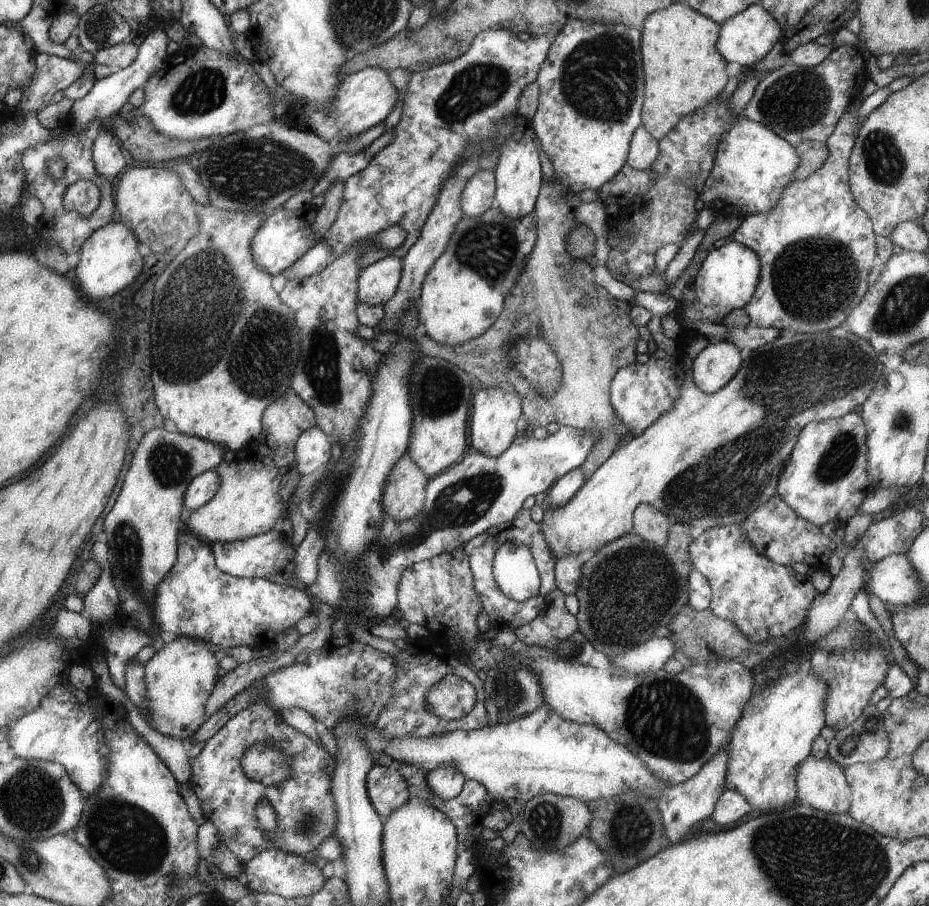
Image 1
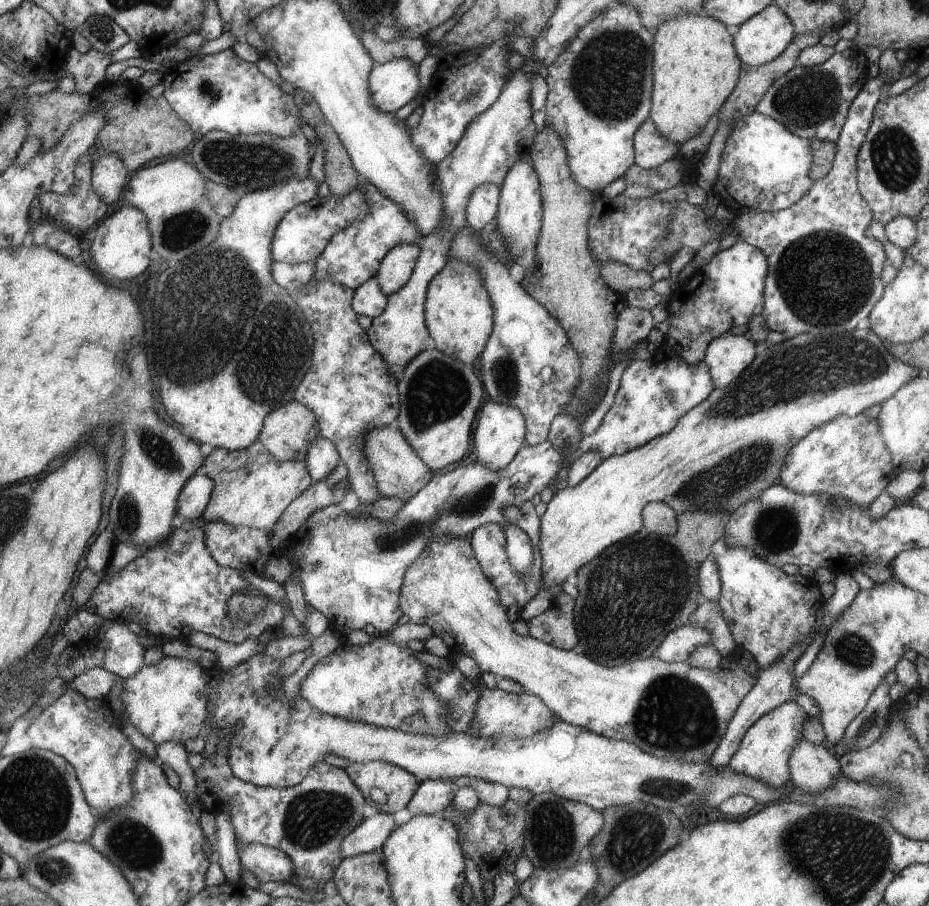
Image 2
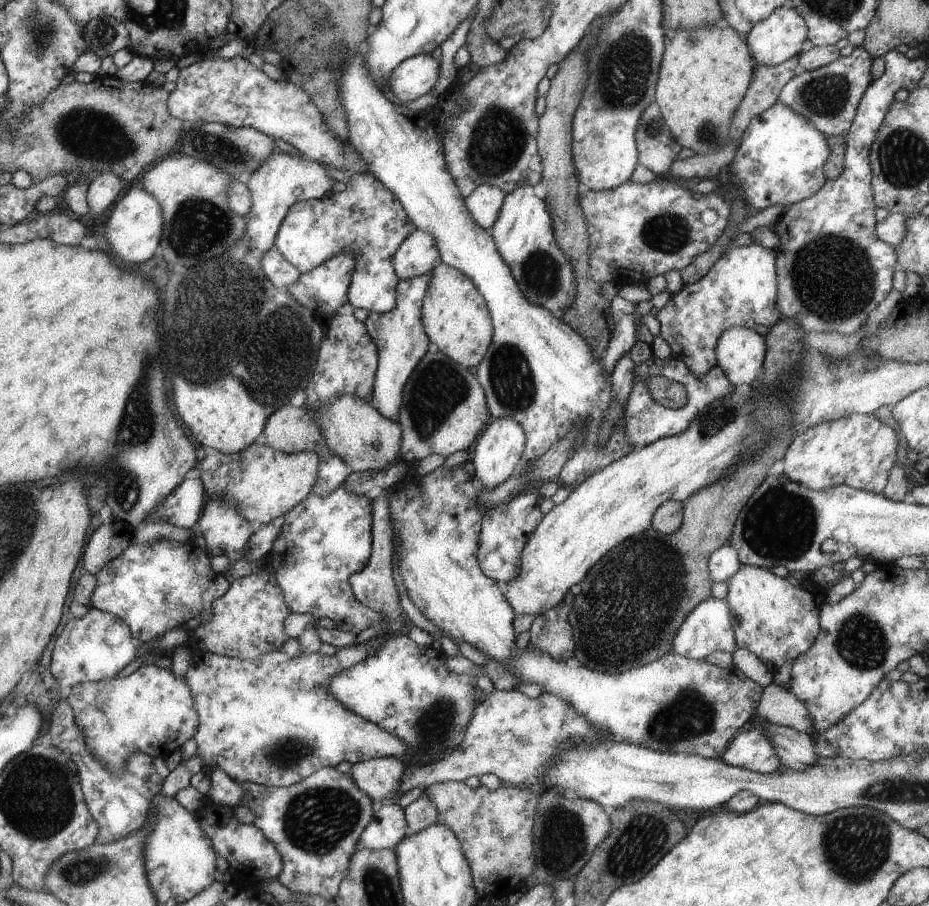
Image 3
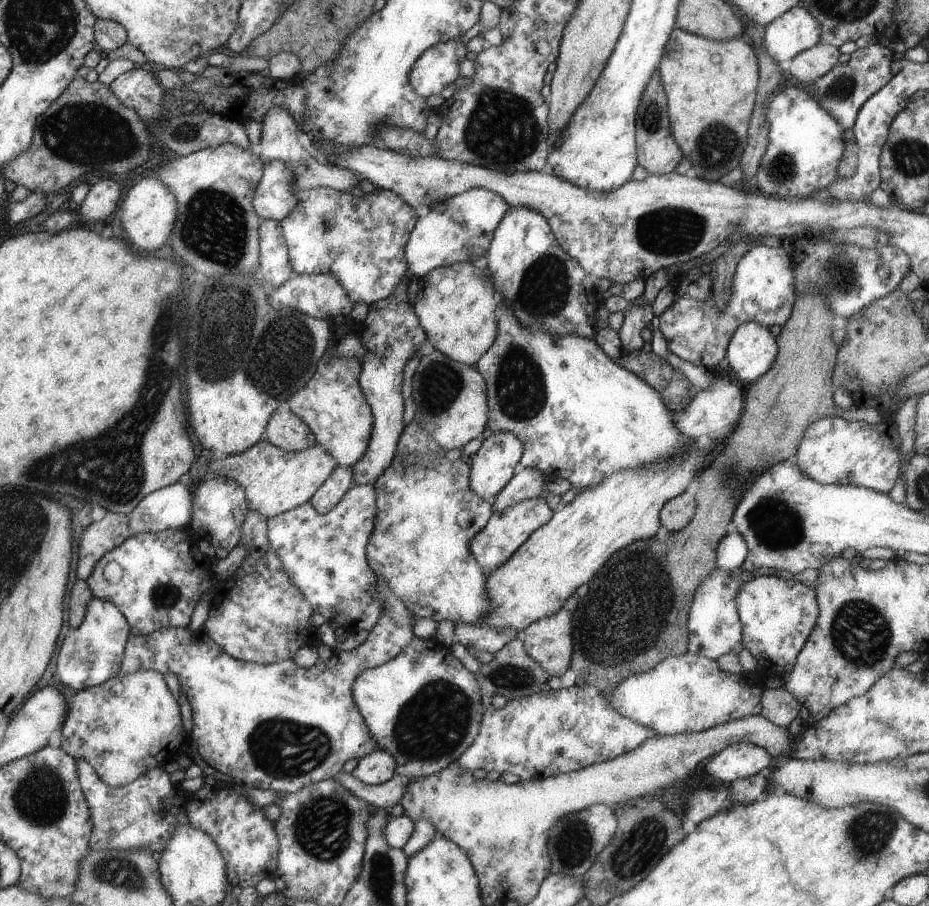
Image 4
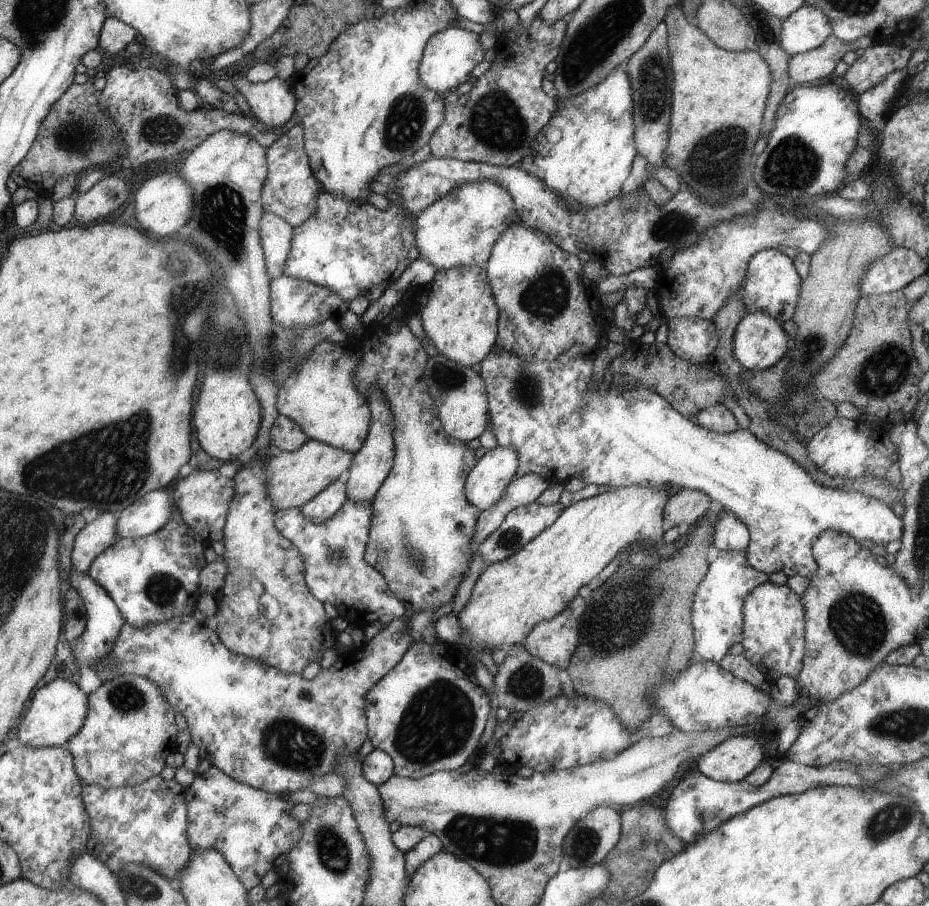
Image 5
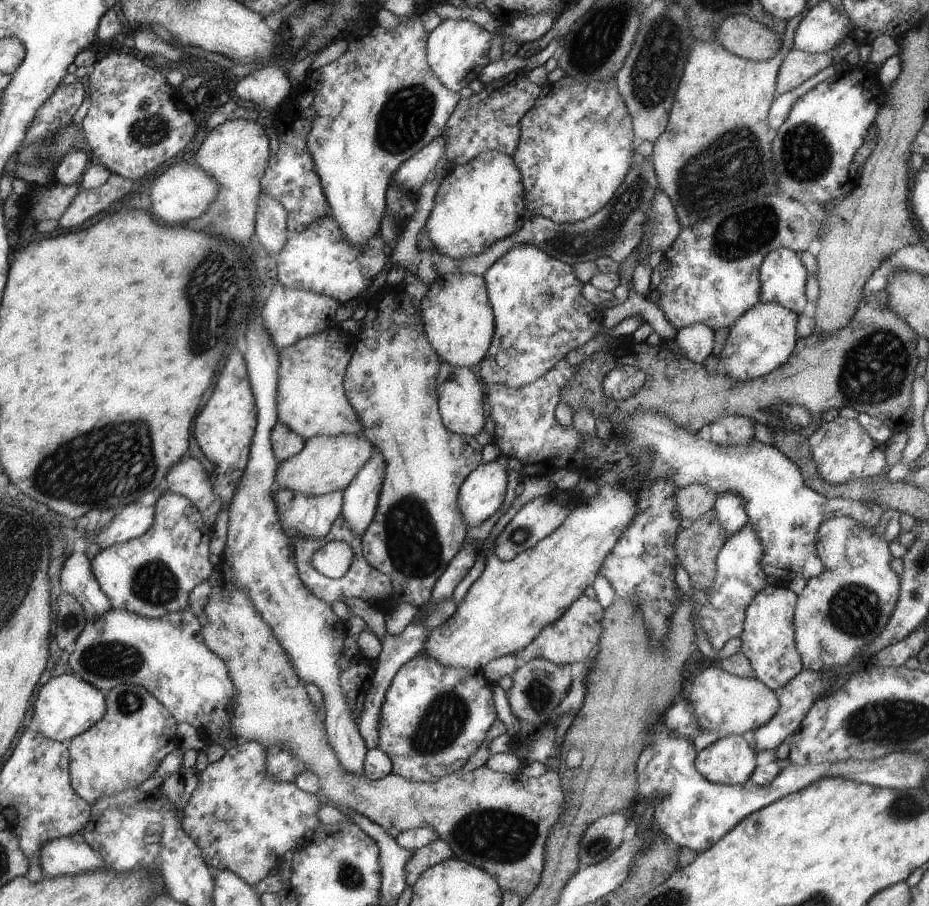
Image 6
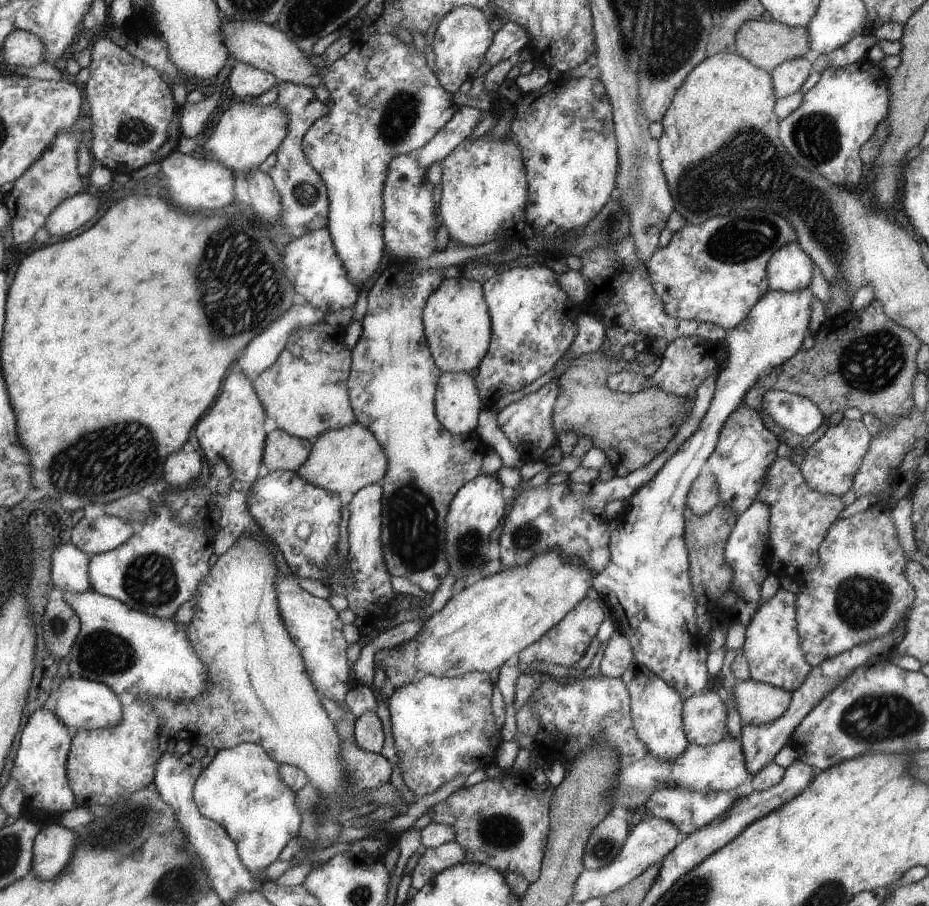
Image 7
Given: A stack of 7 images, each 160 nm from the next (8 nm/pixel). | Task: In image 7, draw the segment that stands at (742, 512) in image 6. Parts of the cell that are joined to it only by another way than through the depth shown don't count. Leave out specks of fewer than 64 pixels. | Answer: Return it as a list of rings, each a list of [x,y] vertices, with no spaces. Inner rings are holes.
[[[741,404],[722,426],[714,452],[705,463],[705,472],[716,478],[720,503],[728,504],[737,515],[747,510],[757,499],[764,476],[777,458],[778,438],[764,426],[762,412]]]

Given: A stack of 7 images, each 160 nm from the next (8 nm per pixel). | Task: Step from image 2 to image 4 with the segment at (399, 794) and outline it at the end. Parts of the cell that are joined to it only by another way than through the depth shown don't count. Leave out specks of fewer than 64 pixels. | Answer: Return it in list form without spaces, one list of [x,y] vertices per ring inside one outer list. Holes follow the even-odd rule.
[[[376,748],[359,760],[351,773],[359,781],[378,786],[387,783],[395,775],[396,767],[395,757],[391,753]]]

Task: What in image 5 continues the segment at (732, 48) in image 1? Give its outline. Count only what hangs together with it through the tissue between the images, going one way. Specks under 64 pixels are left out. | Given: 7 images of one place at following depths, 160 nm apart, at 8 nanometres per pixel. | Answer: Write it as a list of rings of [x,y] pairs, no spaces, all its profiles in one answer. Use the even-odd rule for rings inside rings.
[[[805,4],[783,20],[779,45],[795,55],[818,48],[830,35],[830,19],[819,8]]]

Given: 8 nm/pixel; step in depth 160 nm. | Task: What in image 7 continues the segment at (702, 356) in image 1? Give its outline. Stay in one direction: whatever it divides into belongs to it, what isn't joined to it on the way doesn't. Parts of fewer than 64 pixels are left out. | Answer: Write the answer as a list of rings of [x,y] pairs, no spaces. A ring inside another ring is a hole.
[[[770,289],[755,306],[752,306],[752,310],[739,326],[725,331],[723,344],[726,350],[726,364],[724,370],[718,374],[715,394],[708,411],[700,420],[698,430],[684,444],[680,444],[680,448],[664,462],[664,466],[656,472],[652,480],[630,496],[623,511],[612,522],[614,531],[610,539],[611,563],[603,572],[595,574],[594,588],[610,609],[610,618],[616,629],[628,638],[633,653],[633,664],[648,668],[655,676],[664,680],[682,696],[682,701],[707,691],[706,686],[711,678],[706,667],[710,640],[704,638],[696,627],[697,600],[692,590],[690,562],[687,544],[684,541],[686,500],[694,480],[705,472],[705,463],[715,450],[722,426],[728,416],[731,416],[732,412],[743,403],[746,392],[768,372],[781,367],[802,349],[812,314],[810,304],[814,298],[808,289],[794,292]]]

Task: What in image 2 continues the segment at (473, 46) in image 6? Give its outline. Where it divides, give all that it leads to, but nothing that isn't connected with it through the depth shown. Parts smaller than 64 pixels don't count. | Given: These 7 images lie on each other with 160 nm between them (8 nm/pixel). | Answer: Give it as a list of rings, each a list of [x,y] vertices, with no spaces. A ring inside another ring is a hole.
[[[400,57],[375,65],[369,84],[373,103],[384,112],[396,113],[419,96],[419,64],[412,58]]]

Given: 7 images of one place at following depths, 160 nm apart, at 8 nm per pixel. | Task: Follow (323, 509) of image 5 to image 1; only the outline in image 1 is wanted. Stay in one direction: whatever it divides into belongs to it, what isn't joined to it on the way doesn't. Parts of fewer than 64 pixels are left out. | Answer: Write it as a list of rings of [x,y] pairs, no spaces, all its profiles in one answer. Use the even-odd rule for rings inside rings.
[[[317,426],[299,436],[295,444],[295,466],[302,475],[310,474],[328,464],[332,454],[332,440]]]

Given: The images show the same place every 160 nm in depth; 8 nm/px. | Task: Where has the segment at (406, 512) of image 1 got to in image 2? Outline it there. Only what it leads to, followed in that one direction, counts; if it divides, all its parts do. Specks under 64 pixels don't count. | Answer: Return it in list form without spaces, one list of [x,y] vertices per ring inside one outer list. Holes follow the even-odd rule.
[[[389,425],[376,427],[366,440],[366,458],[373,472],[381,496],[398,497],[410,500],[430,482],[434,474],[431,468],[420,458],[399,429]]]

